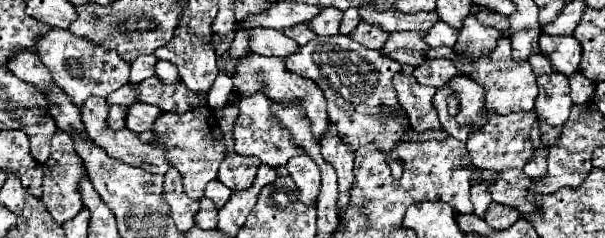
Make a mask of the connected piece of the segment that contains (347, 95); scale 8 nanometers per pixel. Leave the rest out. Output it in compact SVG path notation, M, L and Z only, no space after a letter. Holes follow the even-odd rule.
M318 36L316 42L302 46L300 54L286 58L286 66L298 76L314 80L322 88L328 100L328 118L334 122L340 140L348 144L352 152L366 144L376 144L376 148L386 154L386 164L390 166L392 176L402 176L404 162L388 156L410 128L408 118L400 114L404 108L398 104L398 96L392 86L392 76L400 70L398 62L384 58L378 50L364 48L350 36ZM382 106L386 106L388 112L382 112Z

